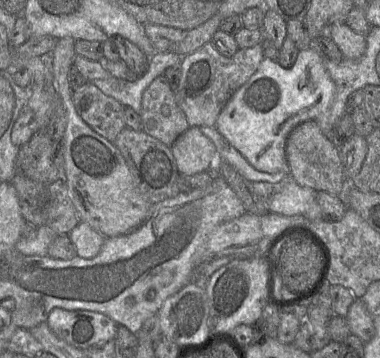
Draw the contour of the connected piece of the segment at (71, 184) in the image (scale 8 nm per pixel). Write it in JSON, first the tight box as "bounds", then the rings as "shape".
{"bounds":[52,37,151,238],"shape":[[[63,37],[57,40],[52,54],[53,86],[66,113],[66,129],[63,136],[66,187],[80,221],[105,238],[131,233],[150,215],[151,207],[144,199],[119,149],[96,133],[77,113],[68,82],[68,72],[76,54],[75,39]]]}

